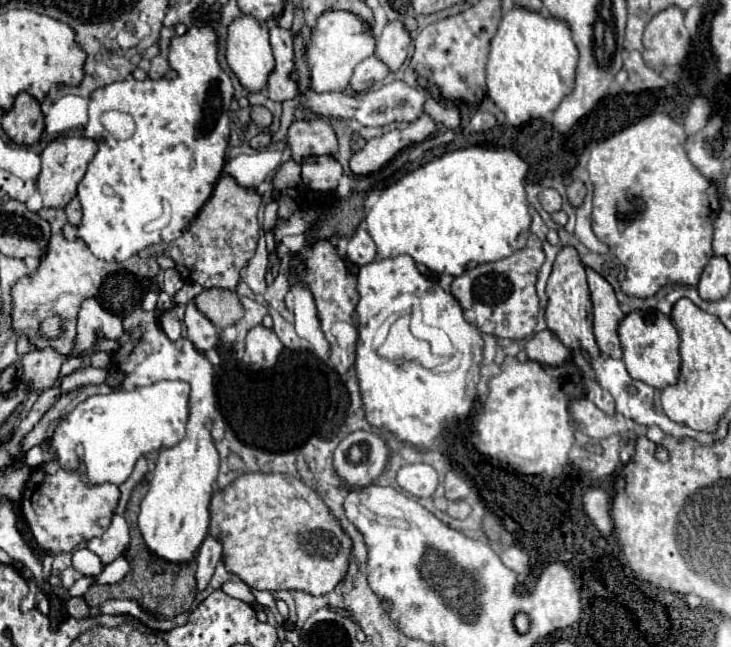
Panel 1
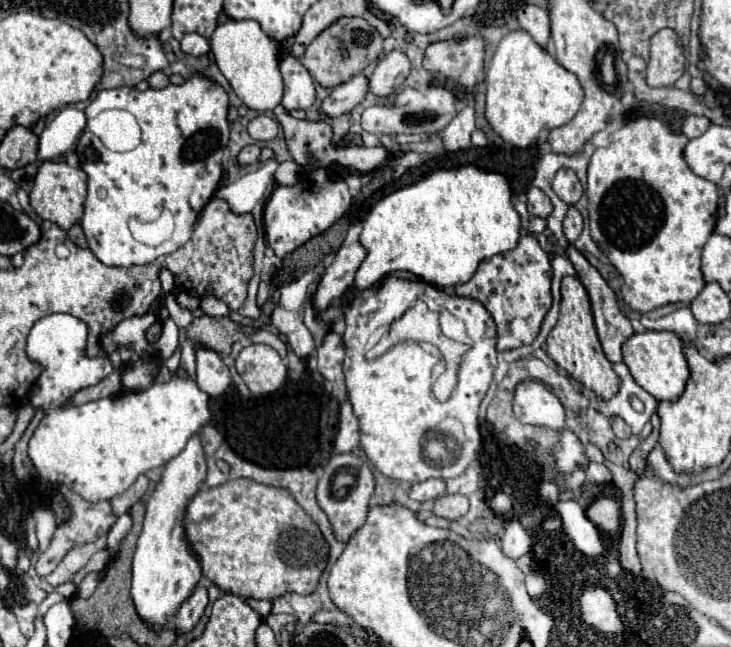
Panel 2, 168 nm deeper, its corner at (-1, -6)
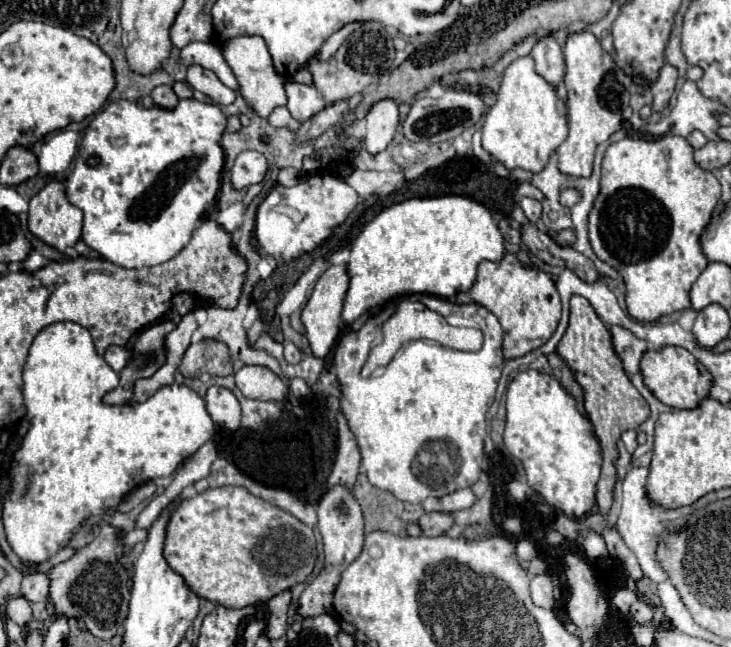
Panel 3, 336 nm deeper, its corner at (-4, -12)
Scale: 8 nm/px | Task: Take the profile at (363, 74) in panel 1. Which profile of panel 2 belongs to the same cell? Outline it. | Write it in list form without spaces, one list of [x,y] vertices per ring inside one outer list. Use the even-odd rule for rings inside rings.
[[[357,74],[349,82],[335,86],[331,94],[321,102],[319,112],[329,118],[339,118],[351,112],[357,104],[361,104],[367,90],[369,90],[369,80],[363,74]]]

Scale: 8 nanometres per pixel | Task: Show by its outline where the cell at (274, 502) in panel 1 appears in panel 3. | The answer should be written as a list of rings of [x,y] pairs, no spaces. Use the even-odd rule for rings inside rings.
[[[222,486],[182,500],[166,528],[164,556],[172,570],[184,576],[186,584],[202,598],[226,608],[244,608],[268,602],[272,596],[304,582],[316,562],[316,540],[312,528],[302,524],[290,512],[250,494],[240,486]]]

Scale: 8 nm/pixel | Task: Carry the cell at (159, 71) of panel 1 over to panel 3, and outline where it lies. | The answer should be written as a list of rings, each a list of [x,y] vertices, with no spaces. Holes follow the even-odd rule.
[[[156,86],[152,90],[152,100],[156,106],[162,106],[162,108],[172,108],[176,106],[178,102],[178,96],[174,94],[172,86]]]

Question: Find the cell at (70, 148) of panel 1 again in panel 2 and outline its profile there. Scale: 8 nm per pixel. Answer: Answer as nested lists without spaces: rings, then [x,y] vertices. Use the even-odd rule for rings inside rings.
[[[43,162],[35,176],[35,184],[29,194],[29,204],[43,220],[49,220],[61,226],[63,230],[69,230],[83,216],[85,194],[87,194],[87,178],[79,166],[69,166],[67,162]]]

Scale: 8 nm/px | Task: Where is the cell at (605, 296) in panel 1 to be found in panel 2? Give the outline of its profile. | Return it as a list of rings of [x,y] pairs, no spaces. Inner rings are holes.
[[[567,246],[565,250],[565,256],[571,260],[573,268],[577,270],[577,276],[579,280],[583,282],[587,294],[589,294],[589,300],[591,300],[591,306],[593,306],[593,316],[595,316],[595,326],[597,326],[597,334],[599,334],[599,340],[601,340],[601,346],[605,350],[605,356],[609,362],[621,362],[623,356],[621,356],[621,346],[625,344],[627,338],[631,338],[635,334],[629,318],[619,310],[617,306],[617,298],[615,298],[615,292],[609,288],[609,284],[603,280],[603,276],[597,272],[595,266],[591,266],[587,262],[587,258],[575,248],[575,246]]]

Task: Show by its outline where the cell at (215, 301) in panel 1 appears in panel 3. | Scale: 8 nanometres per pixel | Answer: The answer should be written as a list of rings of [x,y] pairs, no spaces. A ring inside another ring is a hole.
[[[200,340],[196,344],[190,344],[182,356],[180,372],[184,376],[232,374],[232,360],[228,354],[228,346],[220,344],[218,340]]]

